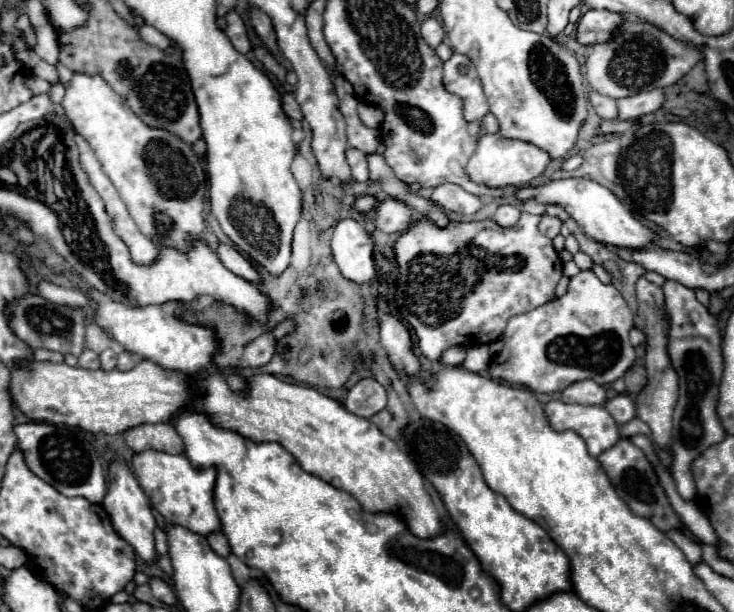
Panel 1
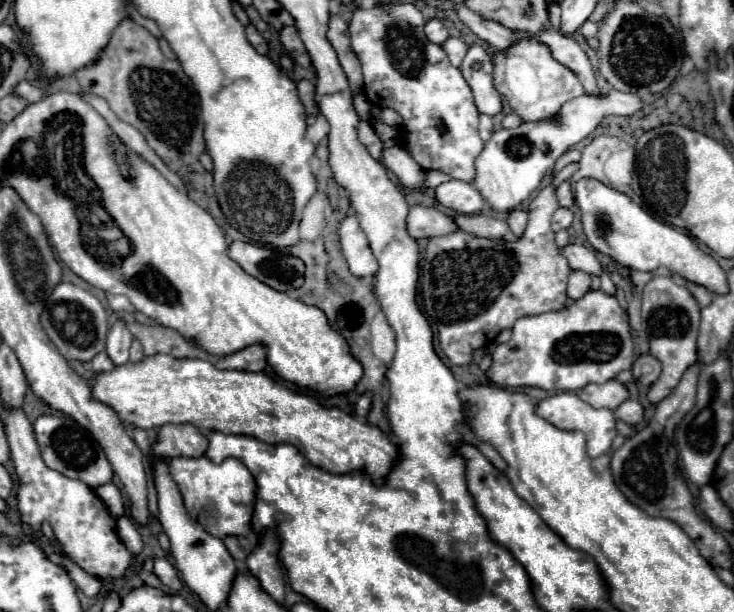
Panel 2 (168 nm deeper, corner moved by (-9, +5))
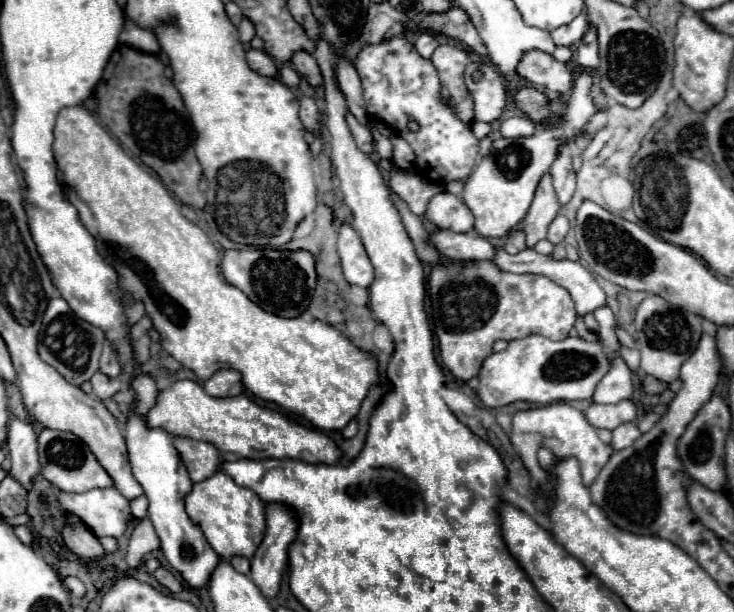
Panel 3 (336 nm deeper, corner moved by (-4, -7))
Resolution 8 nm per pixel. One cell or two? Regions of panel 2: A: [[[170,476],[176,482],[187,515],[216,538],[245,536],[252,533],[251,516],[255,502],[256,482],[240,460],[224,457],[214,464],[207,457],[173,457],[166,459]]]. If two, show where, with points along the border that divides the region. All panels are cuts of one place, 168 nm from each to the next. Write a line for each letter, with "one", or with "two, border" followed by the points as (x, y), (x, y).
A: one

